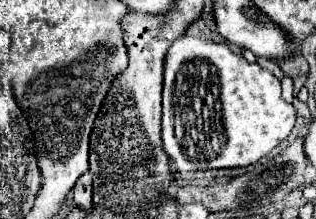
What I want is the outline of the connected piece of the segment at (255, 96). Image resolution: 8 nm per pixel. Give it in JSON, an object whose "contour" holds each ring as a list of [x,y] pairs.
{"contour":[[[183,35],[165,55],[163,65],[163,123],[161,139],[165,153],[181,173],[221,167],[247,167],[277,147],[295,125],[295,107],[281,97],[281,83],[257,63],[247,63],[227,45]]]}

